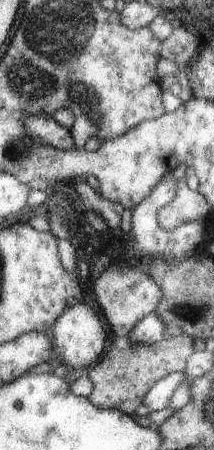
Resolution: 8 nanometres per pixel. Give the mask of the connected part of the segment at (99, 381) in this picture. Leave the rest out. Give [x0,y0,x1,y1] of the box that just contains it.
[87,335,193,416]

